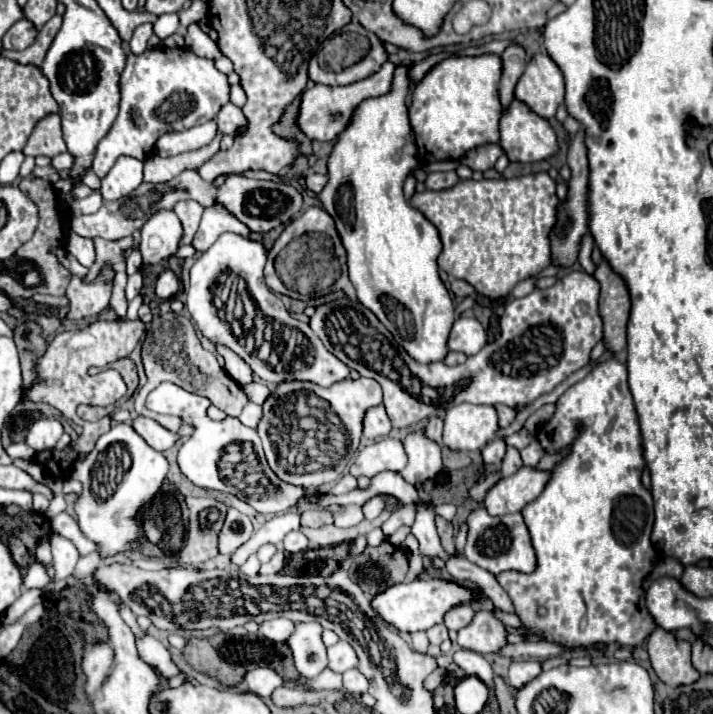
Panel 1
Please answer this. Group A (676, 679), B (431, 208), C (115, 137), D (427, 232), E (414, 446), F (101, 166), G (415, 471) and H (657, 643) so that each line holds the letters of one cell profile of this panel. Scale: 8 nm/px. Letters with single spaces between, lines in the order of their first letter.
A H
B
C F
D
E G

